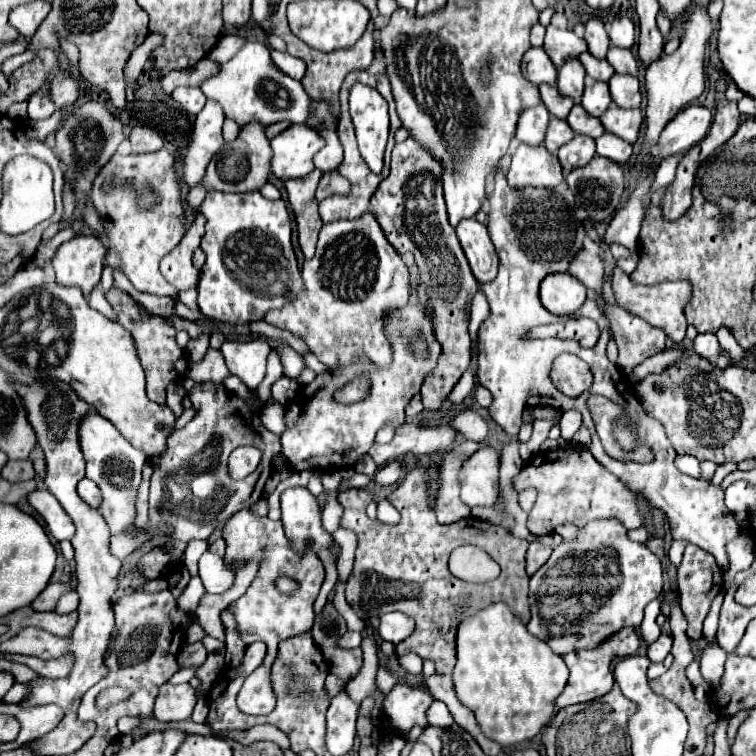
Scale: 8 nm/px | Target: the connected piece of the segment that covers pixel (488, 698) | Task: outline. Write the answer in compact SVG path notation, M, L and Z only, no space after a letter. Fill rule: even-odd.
M493 603L477 615L471 615L461 621L457 633L457 665L453 669L453 689L457 699L469 707L485 733L487 739L493 739L501 747L511 747L523 741L533 739L543 727L549 725L555 713L555 699L565 689L567 683L567 665L555 655L541 639L533 637L521 619L505 605Z

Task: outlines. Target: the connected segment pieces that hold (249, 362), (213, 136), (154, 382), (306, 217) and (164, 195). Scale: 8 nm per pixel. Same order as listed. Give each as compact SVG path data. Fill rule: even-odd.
M253 339L245 343L227 341L221 347L221 353L225 357L225 363L233 375L237 375L251 391L257 389L257 385L265 377L265 365L267 355L271 347L265 339Z
M207 101L205 109L197 115L193 125L191 143L183 155L183 181L189 187L195 187L203 181L205 169L213 155L223 147L221 137L223 111L215 101Z
M117 287L109 289L105 293L105 297L115 307L115 311L119 313L119 323L133 335L133 341L135 341L135 347L137 347L137 355L139 355L139 361L141 361L143 371L145 371L149 399L159 403L159 405L165 403L167 385L175 381L173 373L175 373L177 367L183 367L183 357L185 357L185 351L175 341L175 327L167 325L163 317L151 315L151 313L143 315L141 307L131 299L131 295L119 291Z
M311 171L309 175L301 179L287 179L287 195L291 209L297 219L297 231L299 231L299 243L305 259L311 259L317 245L317 235L321 229L321 219L317 213L317 201L315 201L315 189L319 183L321 171Z
M159 149L157 153L145 155L115 153L113 159L99 171L93 183L91 201L107 227L109 239L107 263L113 269L121 267L137 291L171 297L177 295L177 289L159 273L161 257L165 257L171 249L175 249L185 235L185 215L173 155L167 149ZM109 175L113 175L113 191L105 193L103 183ZM145 191L157 193L159 203L149 209L141 209L137 197L143 195Z

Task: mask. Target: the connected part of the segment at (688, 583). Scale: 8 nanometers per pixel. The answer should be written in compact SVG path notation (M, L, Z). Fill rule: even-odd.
M687 545L683 561L677 569L677 583L679 583L679 605L681 605L681 611L687 619L687 623L689 623L687 635L689 635L689 639L701 639L701 627L709 613L711 601L723 587L723 571L715 563L713 555L699 549L697 545Z

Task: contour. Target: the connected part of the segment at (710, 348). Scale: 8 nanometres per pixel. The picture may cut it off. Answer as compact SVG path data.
M699 333L693 339L693 349L697 355L707 357L707 359L715 359L719 353L719 341L715 337L715 333Z

